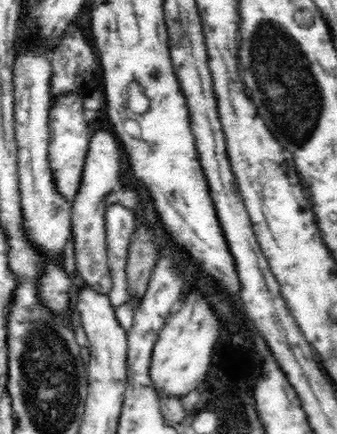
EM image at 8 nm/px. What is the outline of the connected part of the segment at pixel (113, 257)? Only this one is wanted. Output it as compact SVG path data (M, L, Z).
M110 204L105 211L105 234L107 241L107 261L110 267L112 286L109 290L113 308L129 302L126 265L128 249L134 234L133 210L122 204Z

